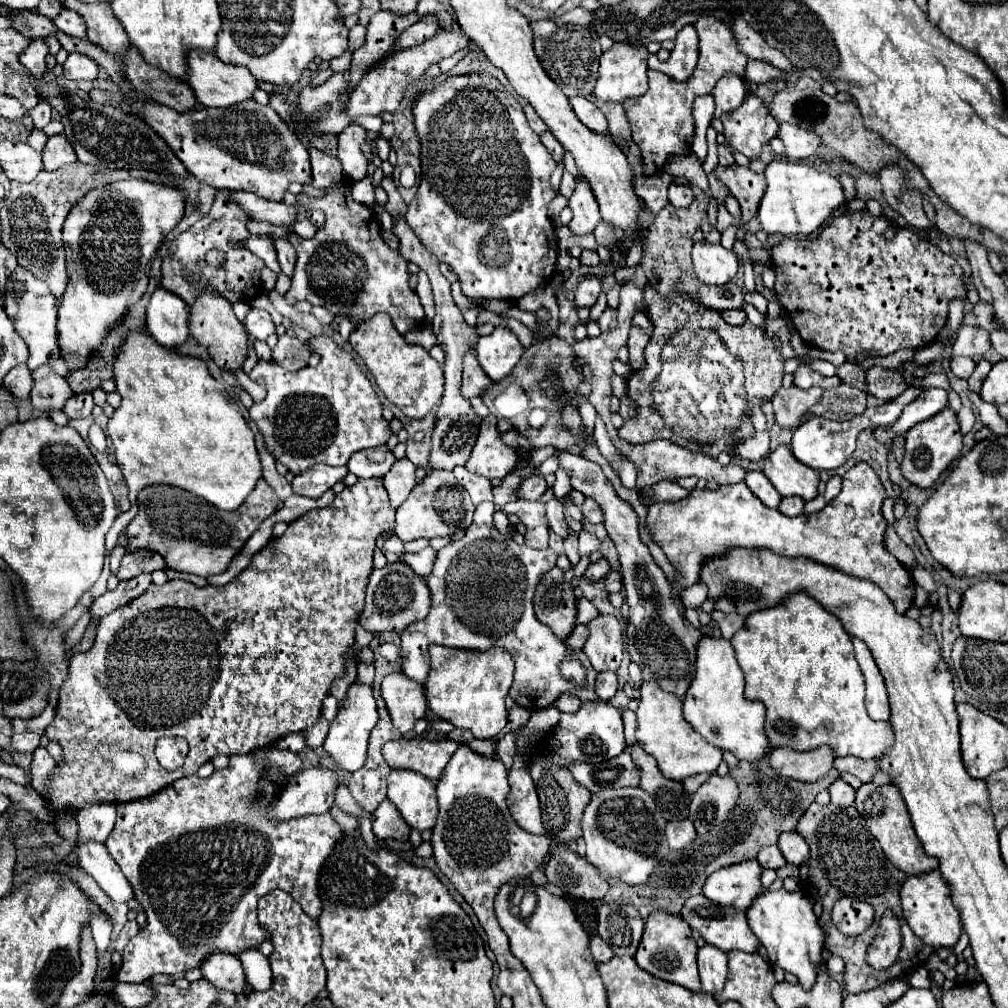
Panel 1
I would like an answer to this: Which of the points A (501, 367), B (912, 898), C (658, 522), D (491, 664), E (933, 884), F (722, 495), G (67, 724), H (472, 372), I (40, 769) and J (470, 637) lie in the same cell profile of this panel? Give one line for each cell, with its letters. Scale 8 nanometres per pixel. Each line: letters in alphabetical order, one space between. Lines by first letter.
A
B E
C F
D
G
H
I
J

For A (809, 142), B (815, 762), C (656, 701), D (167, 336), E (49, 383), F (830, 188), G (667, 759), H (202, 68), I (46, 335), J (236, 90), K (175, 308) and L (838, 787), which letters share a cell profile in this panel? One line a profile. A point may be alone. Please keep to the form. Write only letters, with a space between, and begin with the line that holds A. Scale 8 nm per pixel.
A
B
C G
D K
E
F
H J
I
L

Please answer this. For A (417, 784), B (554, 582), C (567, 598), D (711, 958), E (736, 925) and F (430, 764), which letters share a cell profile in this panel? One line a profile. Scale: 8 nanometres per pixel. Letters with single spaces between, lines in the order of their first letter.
A
B C
D
E
F

